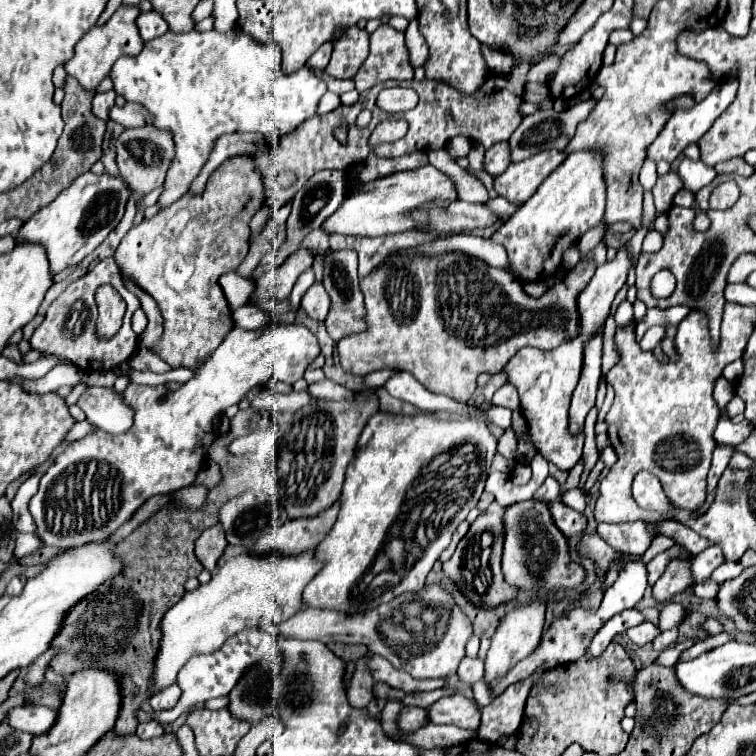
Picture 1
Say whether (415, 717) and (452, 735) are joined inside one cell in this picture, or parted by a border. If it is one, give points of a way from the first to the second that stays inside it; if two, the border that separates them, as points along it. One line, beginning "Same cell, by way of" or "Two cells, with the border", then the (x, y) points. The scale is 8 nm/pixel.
Two cells, with the border (405, 732), (410, 733), (413, 731), (418, 731), (418, 729), (429, 723), (429, 721)

